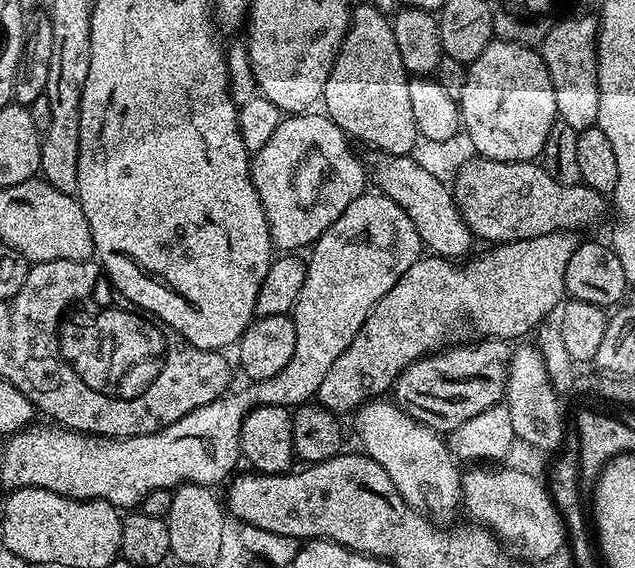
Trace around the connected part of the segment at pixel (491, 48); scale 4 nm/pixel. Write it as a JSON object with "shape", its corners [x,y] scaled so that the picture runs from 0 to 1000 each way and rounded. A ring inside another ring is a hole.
{"shape":[[[776,69],[759,95],[735,114],[734,151],[723,173],[724,210],[737,246],[765,282],[824,282],[838,285],[855,269],[860,236],[879,210],[872,180],[872,151],[857,106],[843,83],[811,77],[806,72]]]}

